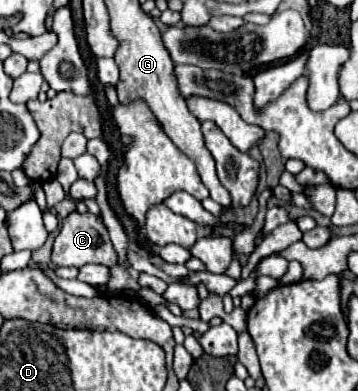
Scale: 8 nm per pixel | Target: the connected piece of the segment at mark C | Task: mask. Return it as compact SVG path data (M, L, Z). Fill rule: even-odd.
M69 212L59 226L59 232L55 234L53 250L51 250L51 262L55 266L83 266L83 264L103 264L107 268L113 268L117 264L117 254L113 250L113 244L109 240L109 232L101 218L93 212Z

